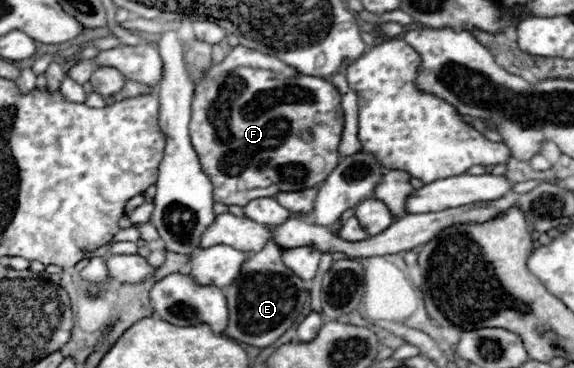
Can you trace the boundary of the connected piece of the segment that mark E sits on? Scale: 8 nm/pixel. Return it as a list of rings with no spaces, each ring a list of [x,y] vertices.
[[[268,241],[262,251],[252,253],[244,261],[244,267],[240,269],[240,277],[224,289],[230,309],[230,321],[224,333],[230,339],[254,347],[268,347],[288,327],[294,325],[296,317],[300,317],[308,291],[304,281],[282,263],[280,253],[282,247],[278,247],[274,241]]]

